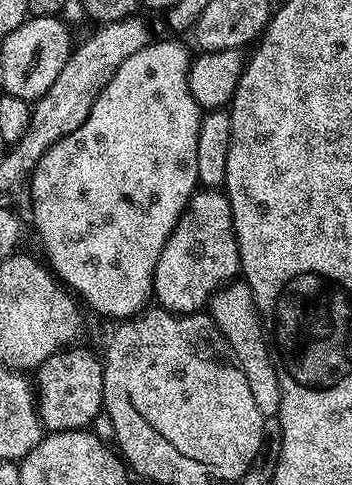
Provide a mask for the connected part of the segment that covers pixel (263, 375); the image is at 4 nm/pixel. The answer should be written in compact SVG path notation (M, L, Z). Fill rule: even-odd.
M232 281L221 286L210 300L210 314L216 323L217 332L222 336L223 342L231 347L231 354L249 381L250 392L254 395L258 413L265 417L279 416L278 373L272 364L270 343L248 284L243 281Z

